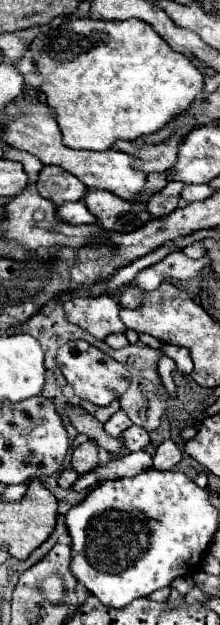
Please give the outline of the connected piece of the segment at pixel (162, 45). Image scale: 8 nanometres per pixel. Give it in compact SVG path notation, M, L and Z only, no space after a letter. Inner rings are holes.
M84 17L84 19L70 19L58 27L46 27L30 45L30 51L32 51L32 57L34 57L34 65L38 69L38 73L42 75L42 83L40 83L40 91L46 95L46 101L48 101L48 107L54 109L54 115L56 115L56 121L60 125L60 133L62 133L62 143L66 147L72 147L72 149L90 149L90 151L104 151L104 149L110 149L114 147L114 141L116 139L126 139L126 141L134 141L142 135L152 135L156 131L160 131L168 121L172 121L176 115L184 113L196 99L198 95L202 93L202 83L204 83L204 75L198 67L198 63L178 51L172 51L170 45L160 39L160 35L154 35L154 29L148 25L148 23L142 23L140 19L128 19L128 21L102 21L102 19L90 19L90 17Z

